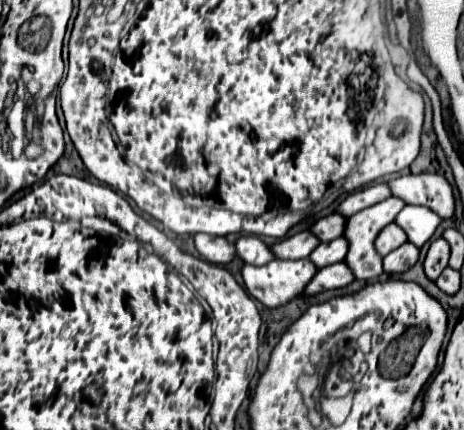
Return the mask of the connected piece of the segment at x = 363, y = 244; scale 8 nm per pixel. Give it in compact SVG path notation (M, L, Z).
M386 198L384 202L368 206L366 210L360 210L346 220L342 236L348 238L348 254L346 254L344 262L352 270L356 280L372 280L382 274L382 256L378 256L378 252L374 250L374 238L386 224L390 224L396 218L396 214L402 210L402 206L404 206L404 202L400 198Z

